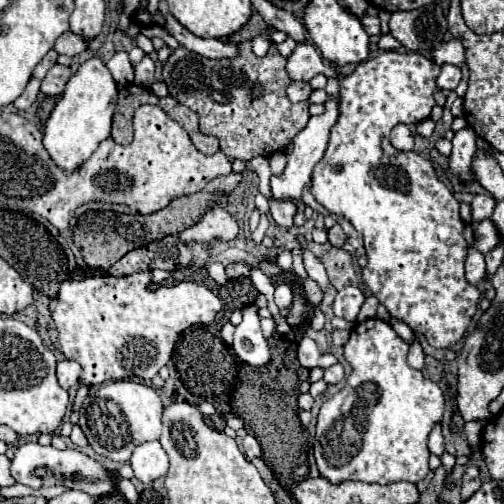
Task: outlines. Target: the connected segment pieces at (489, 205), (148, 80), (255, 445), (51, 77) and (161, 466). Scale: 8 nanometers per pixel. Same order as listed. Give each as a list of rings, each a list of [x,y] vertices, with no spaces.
[[[477,194],[471,202],[473,222],[481,222],[485,218],[491,218],[493,208],[495,208],[495,198],[491,194]]]
[[[145,56],[137,66],[135,66],[135,84],[149,88],[153,84],[153,74],[155,74],[155,62]]]
[[[247,434],[247,436],[243,438],[243,448],[245,448],[245,454],[247,454],[249,460],[253,460],[253,458],[261,458],[261,456],[263,456],[259,442],[257,442],[251,434]]]
[[[55,64],[47,76],[43,78],[41,82],[41,92],[47,94],[47,96],[59,96],[67,84],[71,76],[71,68],[69,66],[61,66],[61,64]]]
[[[143,442],[133,450],[131,466],[137,480],[153,482],[167,474],[169,458],[159,442]]]

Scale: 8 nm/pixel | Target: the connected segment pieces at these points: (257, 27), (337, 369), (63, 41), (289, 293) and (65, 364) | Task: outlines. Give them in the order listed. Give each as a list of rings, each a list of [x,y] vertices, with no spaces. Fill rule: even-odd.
[[[253,12],[253,14],[251,14],[251,20],[249,20],[239,32],[235,32],[235,34],[231,36],[231,42],[233,42],[233,44],[239,44],[239,42],[243,42],[243,40],[253,40],[253,38],[265,34],[265,32],[269,32],[267,22],[263,22],[263,18],[261,18],[257,12]]]
[[[339,362],[335,366],[331,366],[331,368],[327,368],[325,370],[325,376],[323,376],[323,380],[327,384],[337,384],[341,378],[343,378],[343,366]]]
[[[69,30],[69,32],[65,32],[65,34],[61,34],[61,36],[57,38],[57,42],[55,42],[55,50],[57,50],[59,54],[77,56],[77,54],[81,54],[83,50],[87,50],[89,44],[91,44],[89,38],[77,36],[77,34],[73,34],[73,32]]]
[[[277,284],[275,286],[275,304],[285,310],[287,306],[291,306],[291,300],[293,300],[293,290],[289,284]]]
[[[59,360],[57,362],[57,380],[61,384],[61,388],[69,390],[71,386],[79,384],[79,376],[81,376],[81,366],[73,360]]]

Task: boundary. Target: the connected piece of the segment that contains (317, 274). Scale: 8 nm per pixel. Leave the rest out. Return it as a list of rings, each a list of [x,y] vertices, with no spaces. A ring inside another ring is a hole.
[[[303,248],[303,260],[305,260],[305,270],[307,270],[309,278],[315,280],[319,284],[319,288],[325,292],[329,288],[329,280],[327,280],[327,272],[325,272],[323,264],[319,262],[319,258],[313,252],[309,252],[307,248]]]

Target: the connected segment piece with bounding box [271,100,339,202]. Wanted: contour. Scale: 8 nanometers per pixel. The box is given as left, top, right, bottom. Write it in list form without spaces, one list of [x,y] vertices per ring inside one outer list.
[[[327,100],[325,106],[327,106],[327,112],[321,114],[321,116],[311,116],[309,122],[307,122],[307,126],[293,138],[293,146],[295,148],[293,148],[291,156],[287,156],[285,170],[279,176],[271,176],[271,198],[273,200],[283,200],[283,202],[299,200],[305,184],[311,182],[311,172],[313,172],[315,164],[323,158],[323,152],[325,152],[327,140],[329,140],[329,130],[331,130],[331,126],[335,124],[335,120],[339,116],[337,102]]]

